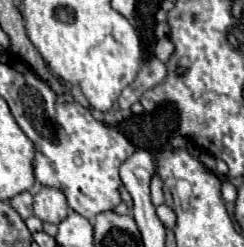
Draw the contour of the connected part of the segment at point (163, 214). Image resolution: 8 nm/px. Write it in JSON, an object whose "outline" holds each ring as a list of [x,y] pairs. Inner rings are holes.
{"outline":[[[162,204],[162,206],[156,208],[156,214],[158,214],[160,222],[162,222],[166,228],[174,228],[174,224],[176,224],[176,214],[174,214],[172,208],[168,208],[166,204]]]}

